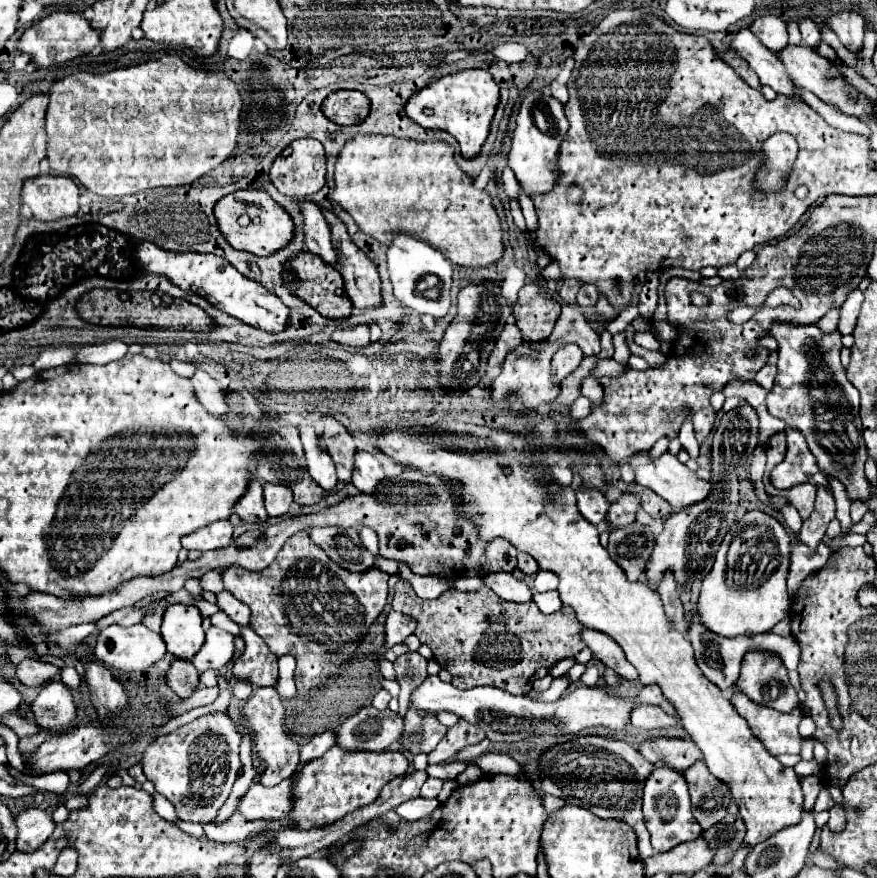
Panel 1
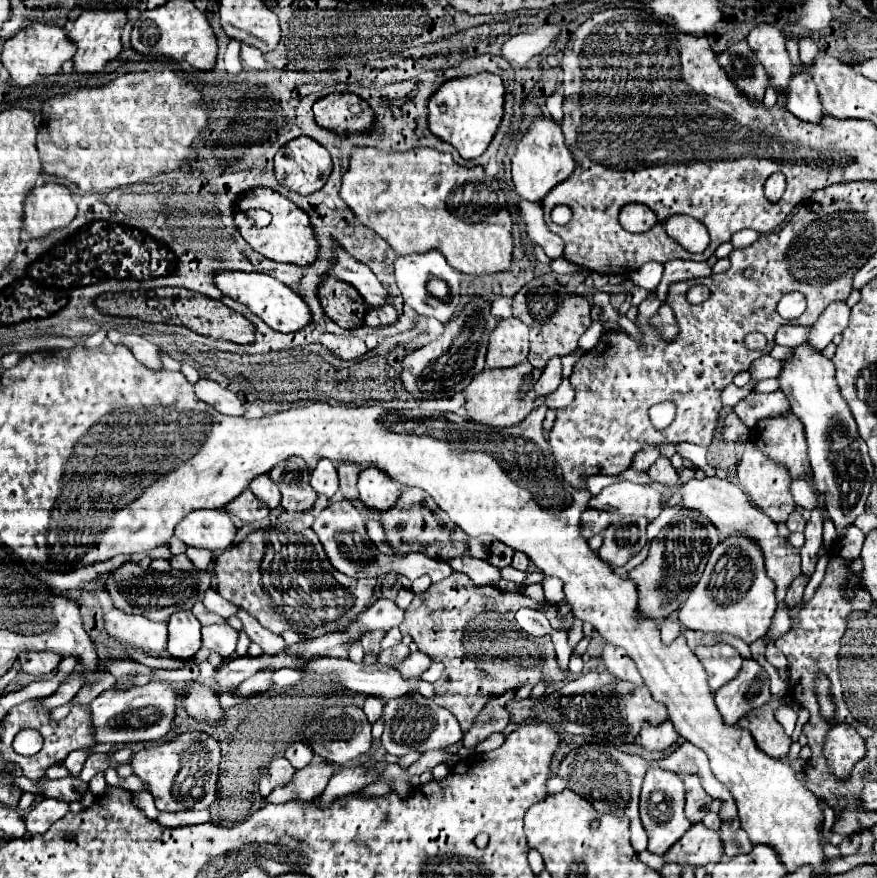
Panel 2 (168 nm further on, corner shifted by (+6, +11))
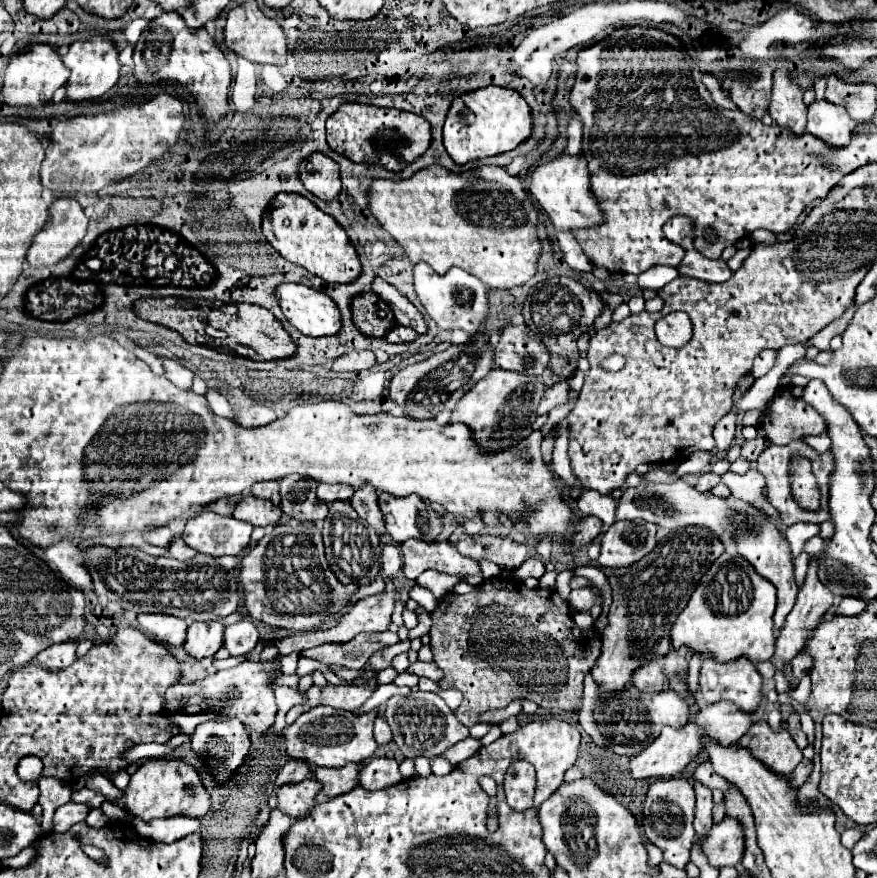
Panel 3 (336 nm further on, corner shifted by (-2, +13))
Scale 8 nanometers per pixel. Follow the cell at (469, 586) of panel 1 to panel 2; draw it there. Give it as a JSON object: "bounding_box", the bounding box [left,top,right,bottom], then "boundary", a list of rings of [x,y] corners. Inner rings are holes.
{"bounding_box":[312,500,452,582],"boundary":[[[332,500],[316,516],[316,520],[312,524],[312,530],[318,534],[330,564],[338,572],[352,576],[352,578],[378,578],[378,576],[384,576],[388,572],[396,572],[396,574],[406,576],[408,580],[416,580],[416,578],[428,574],[432,578],[432,582],[444,580],[452,574],[452,568],[444,560],[432,560],[432,558],[426,558],[424,554],[410,552],[406,556],[382,556],[374,548],[374,544],[370,544],[370,538],[368,538],[366,528],[364,528],[366,522],[362,522],[362,518],[364,518],[362,512],[350,500]]]}

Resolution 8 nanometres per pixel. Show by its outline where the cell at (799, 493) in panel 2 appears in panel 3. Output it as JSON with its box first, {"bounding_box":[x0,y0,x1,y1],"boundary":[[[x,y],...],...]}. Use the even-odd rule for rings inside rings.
{"bounding_box":[806,434,830,454],"boundary":[[[822,434],[822,436],[810,436],[806,442],[808,442],[818,454],[824,454],[824,452],[830,448],[830,440],[828,440],[826,434]]]}

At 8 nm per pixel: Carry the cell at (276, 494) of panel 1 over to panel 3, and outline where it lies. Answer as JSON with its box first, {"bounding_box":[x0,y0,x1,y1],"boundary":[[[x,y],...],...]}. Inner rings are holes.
{"bounding_box":[252,480,280,504],"boundary":[[[278,480],[254,484],[254,486],[252,486],[252,494],[258,496],[258,498],[272,500],[274,504],[280,504],[280,484],[278,484]]]}

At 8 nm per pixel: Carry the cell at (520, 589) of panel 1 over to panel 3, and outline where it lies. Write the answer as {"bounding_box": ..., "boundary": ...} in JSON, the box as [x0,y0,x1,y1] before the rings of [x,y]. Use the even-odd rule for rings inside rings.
{"bounding_box":[400,540,480,580],"boundary":[[[406,540],[400,546],[404,556],[404,576],[416,580],[424,570],[438,570],[446,574],[480,574],[480,564],[474,558],[462,556],[456,548],[452,548],[446,540],[442,542],[422,542],[422,540]]]}

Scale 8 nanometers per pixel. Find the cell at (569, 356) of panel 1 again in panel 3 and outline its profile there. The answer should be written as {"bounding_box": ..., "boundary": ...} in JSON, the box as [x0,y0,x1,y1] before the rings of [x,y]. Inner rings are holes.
{"bounding_box":[538,382,568,414],"boundary":[[[558,382],[556,386],[544,392],[544,398],[538,404],[538,414],[548,414],[556,404],[562,404],[566,400],[568,400],[568,382]]]}

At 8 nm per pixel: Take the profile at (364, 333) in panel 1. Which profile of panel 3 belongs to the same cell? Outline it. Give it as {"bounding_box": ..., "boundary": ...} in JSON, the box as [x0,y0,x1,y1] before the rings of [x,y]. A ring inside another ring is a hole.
{"bounding_box":[332,350,376,372],"boundary":[[[352,350],[352,352],[348,352],[348,354],[342,354],[342,356],[338,356],[336,360],[334,360],[334,364],[332,364],[332,370],[334,372],[344,372],[344,370],[354,370],[354,372],[358,372],[358,370],[368,370],[368,368],[372,368],[376,364],[376,356],[374,356],[374,352],[372,350]]]}

